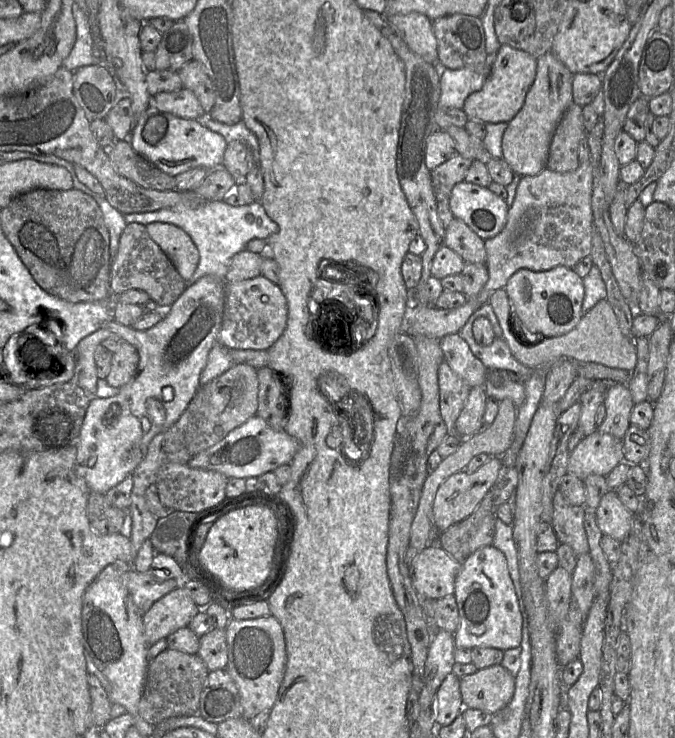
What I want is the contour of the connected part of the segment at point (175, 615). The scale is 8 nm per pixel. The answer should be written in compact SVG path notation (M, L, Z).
M183 586L161 597L143 614L142 620L148 645L162 638L166 639L178 629L189 626L199 610L191 594Z

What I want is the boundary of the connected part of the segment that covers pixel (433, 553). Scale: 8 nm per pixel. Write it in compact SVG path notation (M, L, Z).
M426 547L410 565L413 586L422 599L454 595L461 563L442 548Z

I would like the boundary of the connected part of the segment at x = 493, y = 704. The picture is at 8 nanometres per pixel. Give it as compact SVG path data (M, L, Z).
M498 664L459 677L464 708L479 709L492 715L506 708L514 696L515 676Z

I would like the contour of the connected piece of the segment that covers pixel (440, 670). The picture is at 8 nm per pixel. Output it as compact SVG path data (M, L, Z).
M438 630L434 635L425 663L425 686L435 694L446 676L452 673L456 650L454 634Z

